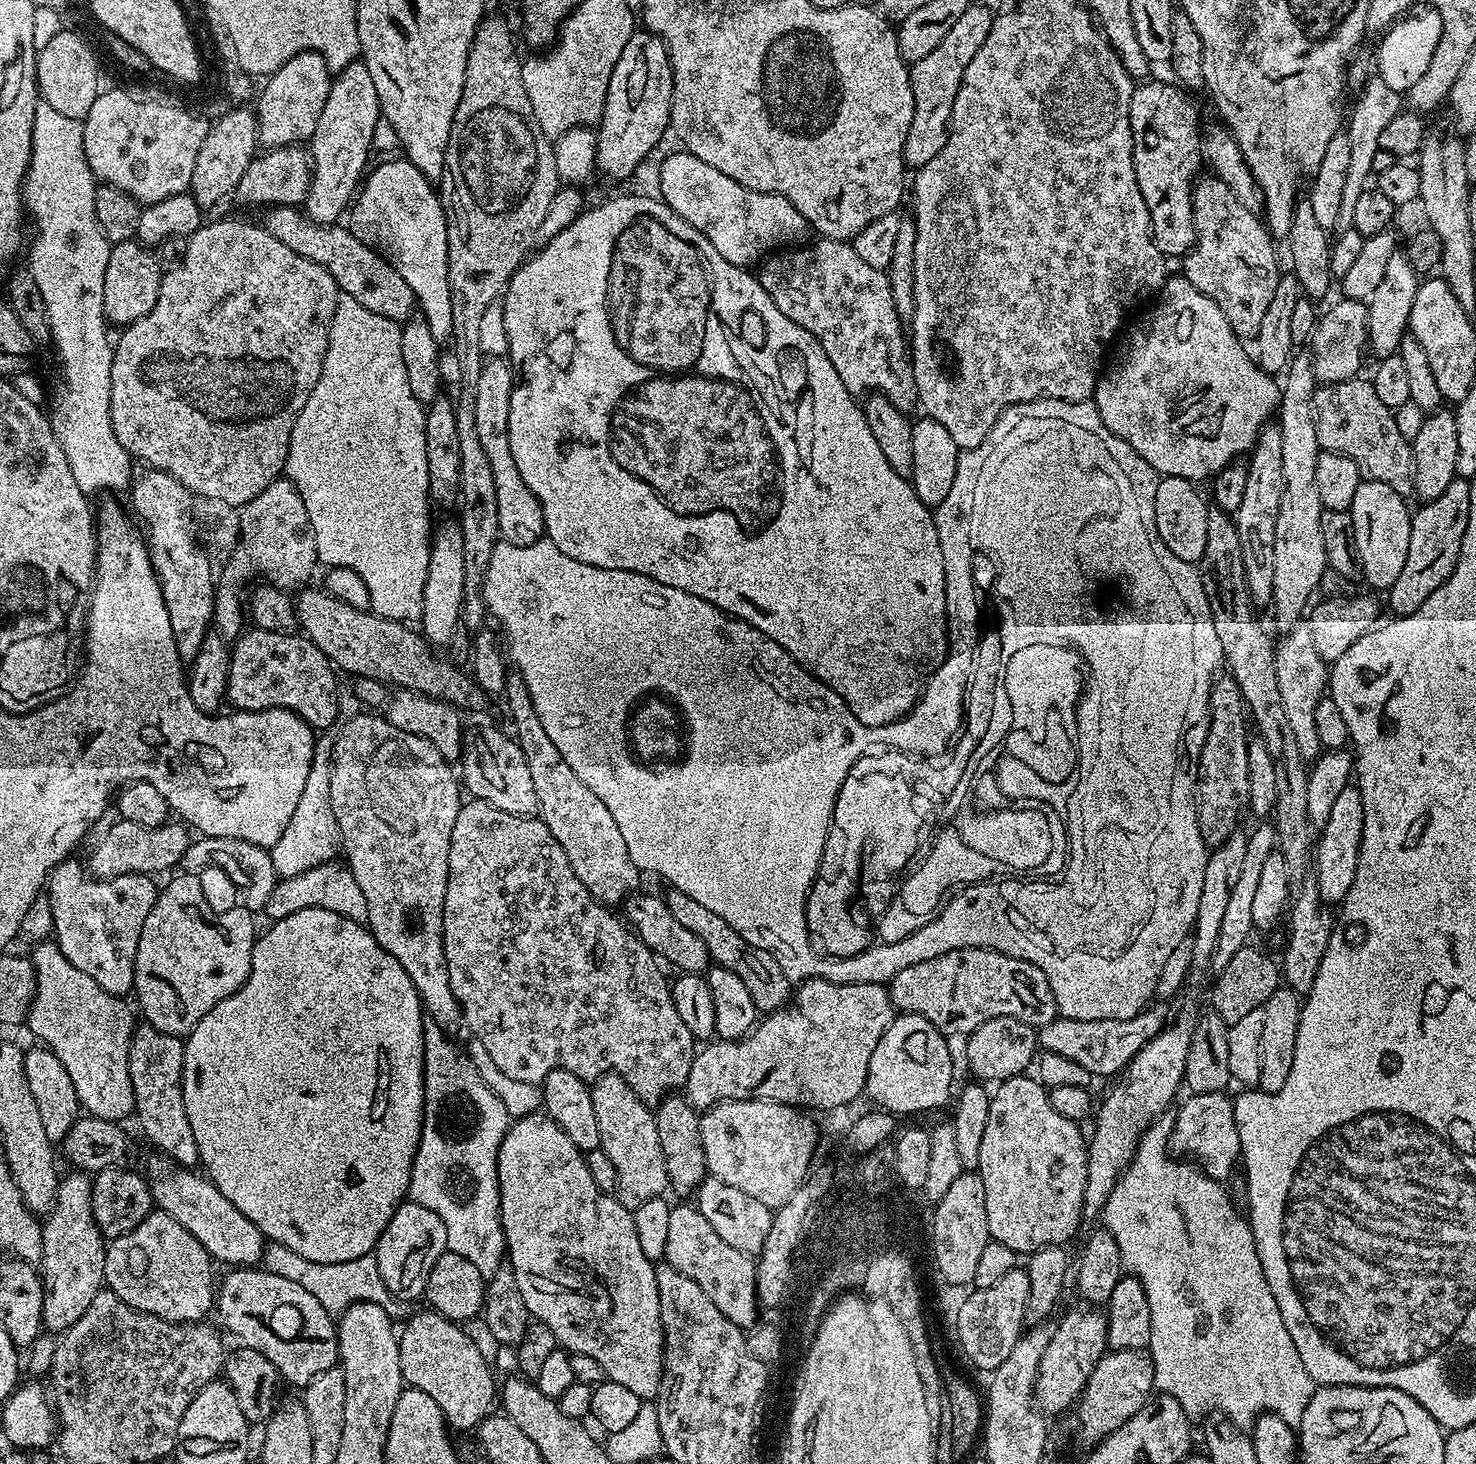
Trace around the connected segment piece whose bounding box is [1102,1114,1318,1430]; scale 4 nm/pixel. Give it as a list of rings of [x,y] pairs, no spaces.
[[[1165,1114],[1146,1129],[1138,1142],[1136,1153],[1128,1163],[1128,1168],[1118,1178],[1114,1190],[1110,1190],[1110,1198],[1106,1198],[1106,1206],[1102,1213],[1103,1227],[1107,1228],[1110,1234],[1114,1234],[1114,1240],[1118,1242],[1121,1269],[1127,1275],[1140,1280],[1150,1304],[1150,1340],[1147,1351],[1152,1357],[1154,1366],[1155,1391],[1173,1396],[1190,1418],[1216,1413],[1231,1420],[1236,1427],[1248,1430],[1251,1429],[1256,1417],[1273,1412],[1275,1416],[1282,1418],[1282,1422],[1293,1426],[1299,1425],[1302,1414],[1306,1414],[1306,1406],[1316,1393],[1318,1385],[1312,1381],[1310,1374],[1306,1374],[1306,1366],[1302,1366],[1302,1358],[1298,1358],[1294,1338],[1290,1338],[1290,1330],[1286,1330],[1286,1322],[1282,1322],[1282,1310],[1278,1310],[1278,1302],[1274,1302],[1274,1294],[1270,1294],[1270,1286],[1266,1286],[1266,1274],[1262,1274],[1262,1262],[1258,1262],[1258,1250],[1247,1219],[1241,1213],[1240,1216],[1236,1213],[1236,1208],[1232,1205],[1232,1200],[1221,1181],[1210,1178],[1203,1168],[1195,1163],[1183,1164],[1180,1161],[1183,1159],[1173,1155],[1170,1151],[1172,1121],[1173,1117]]]

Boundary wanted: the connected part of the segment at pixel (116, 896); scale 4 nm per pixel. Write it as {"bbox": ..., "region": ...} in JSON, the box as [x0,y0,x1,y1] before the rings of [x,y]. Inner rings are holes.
{"bbox":[46,858,158,998],"region":[[[76,858],[63,860],[49,875],[46,885],[48,908],[52,911],[52,928],[56,931],[54,943],[62,950],[62,954],[82,970],[82,974],[90,974],[102,990],[121,998],[127,997],[133,991],[134,958],[138,954],[138,938],[142,938],[142,926],[150,914],[156,901],[158,884],[152,876],[139,876],[131,872],[115,876],[109,880],[87,878],[80,880],[82,864]]]}

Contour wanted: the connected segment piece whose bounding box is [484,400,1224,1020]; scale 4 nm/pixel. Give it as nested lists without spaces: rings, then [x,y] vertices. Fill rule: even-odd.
[[[1032,400],[1028,404],[1019,405],[1018,411],[1012,410],[1002,413],[994,422],[991,434],[984,441],[984,446],[980,453],[977,449],[961,451],[958,458],[958,474],[954,474],[956,487],[950,490],[950,494],[946,494],[944,503],[938,505],[934,510],[936,529],[938,530],[938,542],[942,550],[942,562],[944,563],[944,573],[946,574],[948,652],[944,655],[944,659],[940,661],[940,665],[937,668],[933,668],[930,675],[925,679],[920,697],[916,700],[915,706],[911,708],[907,716],[903,716],[902,719],[898,719],[893,724],[887,724],[886,726],[874,726],[871,728],[862,722],[858,722],[858,718],[854,718],[854,714],[848,709],[844,699],[838,694],[834,694],[834,690],[830,690],[830,686],[826,686],[817,676],[813,676],[804,665],[797,662],[794,658],[790,658],[790,654],[786,654],[786,650],[782,650],[782,646],[778,646],[778,642],[766,638],[766,634],[762,634],[754,626],[747,624],[745,620],[737,620],[735,616],[728,616],[722,610],[714,607],[710,602],[706,602],[686,590],[678,590],[674,586],[666,586],[649,576],[643,576],[637,572],[627,572],[626,570],[606,570],[598,566],[590,566],[581,560],[566,558],[566,554],[562,554],[562,550],[558,550],[558,546],[554,546],[554,542],[547,538],[534,542],[528,548],[519,548],[516,545],[505,542],[497,543],[493,553],[490,554],[489,568],[485,574],[485,606],[493,617],[496,615],[497,622],[504,627],[504,636],[508,639],[508,648],[506,644],[507,659],[510,661],[511,667],[519,672],[520,677],[524,679],[526,690],[530,692],[530,702],[534,702],[534,710],[538,712],[538,719],[542,721],[542,727],[546,729],[546,734],[549,736],[550,742],[554,742],[554,746],[558,746],[558,751],[562,754],[562,758],[566,758],[566,763],[570,765],[570,770],[574,770],[574,774],[578,774],[578,778],[582,778],[582,782],[586,782],[586,786],[590,786],[590,790],[594,790],[594,794],[598,794],[598,799],[606,805],[606,810],[610,810],[610,814],[614,817],[614,823],[618,825],[618,830],[622,833],[622,838],[626,842],[626,850],[630,850],[630,858],[634,862],[634,866],[640,869],[641,873],[648,874],[648,872],[653,872],[654,875],[661,876],[664,880],[669,880],[667,883],[671,887],[682,890],[682,894],[690,894],[690,898],[694,898],[694,902],[699,902],[701,906],[707,906],[711,912],[718,914],[718,918],[726,918],[728,925],[734,930],[738,930],[738,934],[742,934],[742,938],[746,938],[746,942],[750,942],[750,946],[754,946],[758,950],[766,950],[772,955],[778,962],[778,966],[782,966],[784,972],[792,972],[792,962],[790,962],[792,956],[782,956],[782,954],[786,954],[786,946],[792,946],[792,924],[796,924],[796,912],[802,910],[800,906],[808,905],[808,891],[812,889],[812,879],[816,876],[820,859],[824,853],[826,838],[832,825],[832,815],[834,814],[834,806],[838,798],[838,790],[842,786],[844,779],[848,777],[848,771],[852,769],[854,762],[859,760],[870,749],[873,749],[870,748],[873,744],[880,744],[876,746],[883,746],[888,750],[909,750],[908,748],[911,748],[911,750],[915,750],[916,752],[920,750],[960,752],[960,760],[952,760],[952,756],[948,756],[948,764],[952,764],[952,776],[956,776],[956,780],[952,780],[952,784],[948,784],[948,788],[952,788],[952,812],[960,812],[960,816],[956,816],[956,820],[952,820],[952,828],[948,828],[948,832],[944,832],[944,836],[940,836],[940,844],[936,844],[936,852],[933,850],[925,851],[922,856],[923,860],[934,860],[934,862],[926,863],[930,864],[930,866],[936,866],[938,874],[944,876],[944,880],[938,880],[940,882],[938,884],[938,892],[944,890],[946,880],[950,880],[954,876],[954,880],[948,882],[948,901],[950,902],[950,907],[946,912],[943,912],[942,918],[939,919],[938,923],[928,925],[928,928],[924,928],[919,934],[914,934],[906,940],[908,944],[908,958],[898,958],[898,970],[906,970],[906,966],[914,966],[918,962],[930,962],[930,958],[938,958],[938,954],[946,954],[948,952],[948,944],[961,944],[964,948],[976,948],[976,940],[996,940],[996,928],[1000,928],[1000,924],[1004,924],[1004,920],[996,920],[996,916],[1004,916],[1004,908],[996,908],[996,892],[971,892],[973,886],[988,889],[992,884],[996,884],[996,886],[1002,888],[1002,892],[1010,891],[1010,886],[1037,886],[1049,891],[1055,891],[1055,888],[1061,888],[1066,879],[1072,880],[1072,884],[1068,884],[1068,888],[1076,888],[1076,892],[1064,892],[1064,896],[1076,896],[1076,904],[1088,904],[1088,912],[1092,912],[1092,904],[1096,904],[1095,951],[1100,952],[1100,954],[1104,952],[1104,960],[1096,960],[1096,968],[1048,968],[1046,978],[1050,982],[1050,990],[1054,990],[1057,1013],[1060,1016],[1074,1018],[1075,1020],[1101,1020],[1102,1018],[1129,1020],[1149,1007],[1150,1001],[1156,996],[1158,974],[1162,974],[1162,966],[1166,966],[1166,961],[1169,960],[1171,954],[1174,954],[1174,949],[1181,942],[1189,939],[1192,927],[1196,921],[1196,915],[1198,914],[1198,898],[1202,894],[1202,874],[1206,874],[1206,862],[1208,861],[1210,849],[1205,844],[1202,834],[1198,830],[1198,814],[1196,813],[1196,764],[1200,760],[1200,751],[1208,733],[1208,723],[1210,722],[1210,710],[1208,707],[1210,706],[1212,682],[1218,675],[1216,667],[1221,667],[1224,659],[1224,651],[1218,642],[1218,634],[1214,630],[1214,618],[1210,614],[1210,602],[1206,598],[1206,590],[1202,586],[1199,567],[1195,564],[1182,562],[1182,558],[1177,558],[1174,554],[1170,554],[1170,550],[1166,550],[1166,542],[1162,542],[1162,538],[1158,538],[1158,526],[1148,528],[1148,524],[1144,524],[1144,516],[1140,516],[1140,508],[1154,508],[1154,493],[1158,490],[1160,478],[1160,473],[1154,470],[1154,466],[1150,466],[1150,462],[1146,462],[1146,458],[1142,458],[1142,454],[1138,454],[1125,440],[1118,438],[1110,430],[1106,430],[1106,426],[1102,423],[1102,414],[1098,414],[1098,410],[1092,400],[1083,400],[1082,402]],[[955,516],[960,519],[957,524],[952,521]],[[988,615],[996,617],[993,620],[987,620],[984,616]],[[644,692],[652,692],[652,696],[660,696],[660,692],[664,692],[664,696],[672,696],[672,700],[676,700],[676,704],[668,704],[666,706],[669,712],[677,713],[677,722],[679,722],[676,748],[668,756],[660,756],[660,758],[652,759],[645,757],[643,754],[627,752],[626,750],[626,742],[630,738],[630,717],[638,705],[638,698]],[[984,896],[988,896],[988,900],[992,900],[992,904],[984,904]]]

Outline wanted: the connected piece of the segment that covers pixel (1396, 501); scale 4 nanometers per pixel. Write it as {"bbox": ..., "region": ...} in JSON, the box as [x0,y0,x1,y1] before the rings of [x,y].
{"bbox":[1350,479,1412,590],"region":[[[1361,479],[1354,493],[1354,502],[1350,509],[1354,522],[1354,542],[1356,543],[1356,561],[1360,564],[1363,583],[1372,588],[1387,590],[1398,582],[1402,566],[1406,563],[1406,554],[1410,551],[1410,526],[1412,512],[1409,501],[1398,490],[1386,486],[1386,482]]]}

